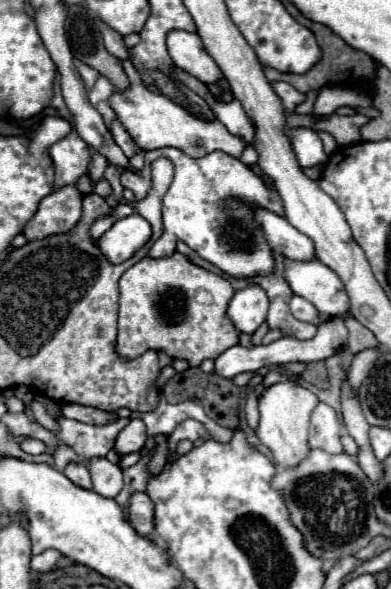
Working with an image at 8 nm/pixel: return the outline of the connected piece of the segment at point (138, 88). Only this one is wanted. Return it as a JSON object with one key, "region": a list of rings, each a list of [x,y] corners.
{"region":[[[121,60],[121,66],[125,70],[127,78],[131,80],[131,90],[113,94],[111,108],[117,112],[117,118],[127,128],[127,132],[131,134],[131,138],[135,140],[135,144],[139,148],[155,150],[155,148],[173,146],[173,148],[183,150],[191,158],[201,158],[213,150],[223,150],[235,158],[241,156],[245,142],[241,138],[235,138],[233,134],[227,134],[227,128],[221,122],[203,120],[203,118],[191,114],[189,110],[185,110],[183,106],[175,104],[171,98],[147,90],[145,82],[139,78],[139,72],[135,70],[135,66],[129,60]]]}

